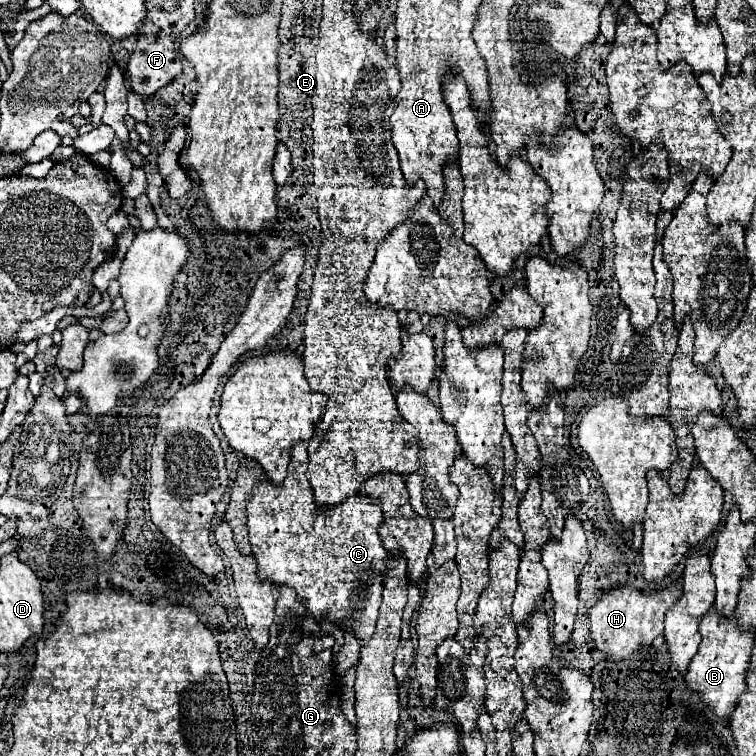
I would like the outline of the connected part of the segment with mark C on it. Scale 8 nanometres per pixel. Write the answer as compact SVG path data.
M296 441L292 447L288 475L280 485L274 485L260 473L256 487L248 495L248 531L252 553L258 561L260 579L270 579L274 585L288 585L296 589L298 597L306 603L308 615L322 619L328 617L332 623L340 623L344 629L354 631L362 645L366 645L376 629L380 595L382 595L382 571L386 569L386 549L382 547L378 527L382 525L382 509L378 501L370 495L358 493L358 497L348 497L342 505L320 507L314 505L314 495L308 483L308 453L306 443Z

